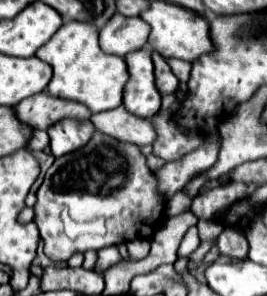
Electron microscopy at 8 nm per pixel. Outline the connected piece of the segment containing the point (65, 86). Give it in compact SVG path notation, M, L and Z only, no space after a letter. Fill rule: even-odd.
M66 22L54 38L36 50L36 56L54 68L52 80L46 88L52 96L82 102L92 114L106 112L122 104L122 88L128 82L126 62L120 56L104 54L100 50L96 26L88 26L86 22Z

